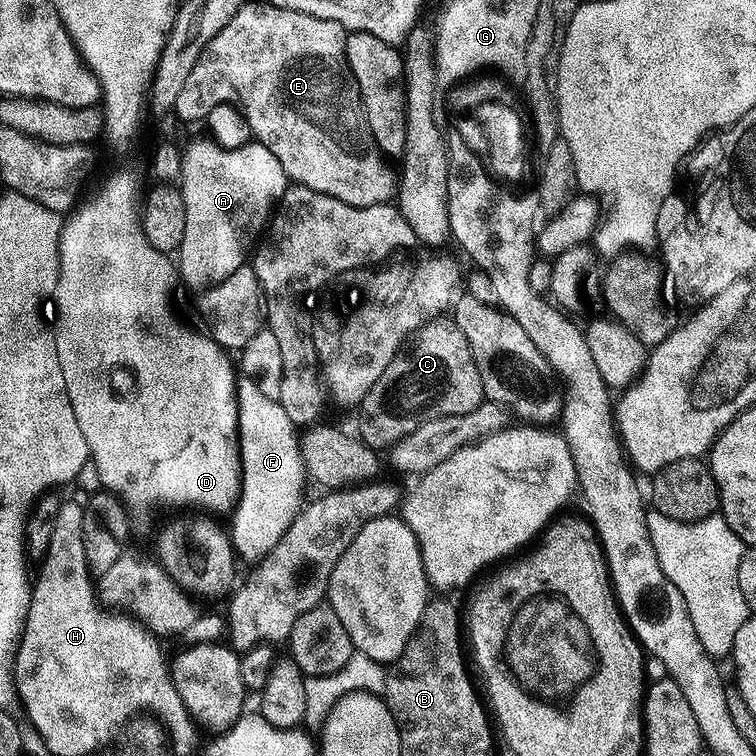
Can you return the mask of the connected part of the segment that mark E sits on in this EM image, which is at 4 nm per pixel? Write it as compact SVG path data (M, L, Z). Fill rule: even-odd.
M264 2L264 4L241 3L239 10L234 14L234 18L230 18L230 22L226 22L226 26L222 26L222 30L218 30L218 34L214 34L214 38L210 38L210 42L202 50L198 62L194 62L194 70L190 70L190 78L186 78L186 82L176 99L174 116L177 116L180 120L203 121L210 114L210 110L214 110L214 106L222 106L223 104L234 106L244 115L246 122L250 122L250 130L255 143L266 146L266 150L270 150L270 154L274 154L274 158L278 158L278 162L282 162L282 170L292 184L301 184L310 190L330 194L330 198L338 198L350 206L358 206L359 208L389 203L397 195L398 176L394 168L392 172L391 166L388 165L391 163L374 142L374 134L370 134L370 126L366 122L358 82L354 78L346 58L348 33L347 28L333 20L314 18L310 14L302 14L298 10L279 8L270 2Z

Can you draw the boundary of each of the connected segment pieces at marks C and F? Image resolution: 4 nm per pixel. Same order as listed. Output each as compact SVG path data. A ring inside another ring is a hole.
M433 318L412 333L390 366L382 370L378 382L374 382L360 400L358 436L367 447L387 450L406 434L418 430L422 422L446 418L450 414L470 414L470 410L485 400L482 374L478 374L466 334L458 330L455 319Z
M241 375L236 382L236 405L240 435L240 499L230 513L230 539L233 553L252 566L270 554L270 550L282 542L282 534L290 530L290 522L294 522L305 499L306 475L300 458L297 425L286 418L286 410L282 410L279 400L262 394L250 378Z

